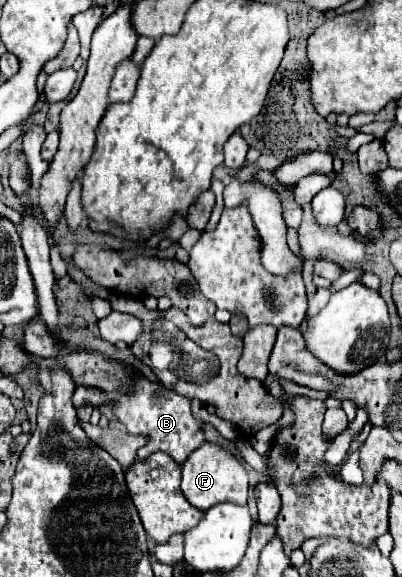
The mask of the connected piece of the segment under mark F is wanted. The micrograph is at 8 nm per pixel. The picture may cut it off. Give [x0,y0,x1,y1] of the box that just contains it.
[182,443,248,511]

